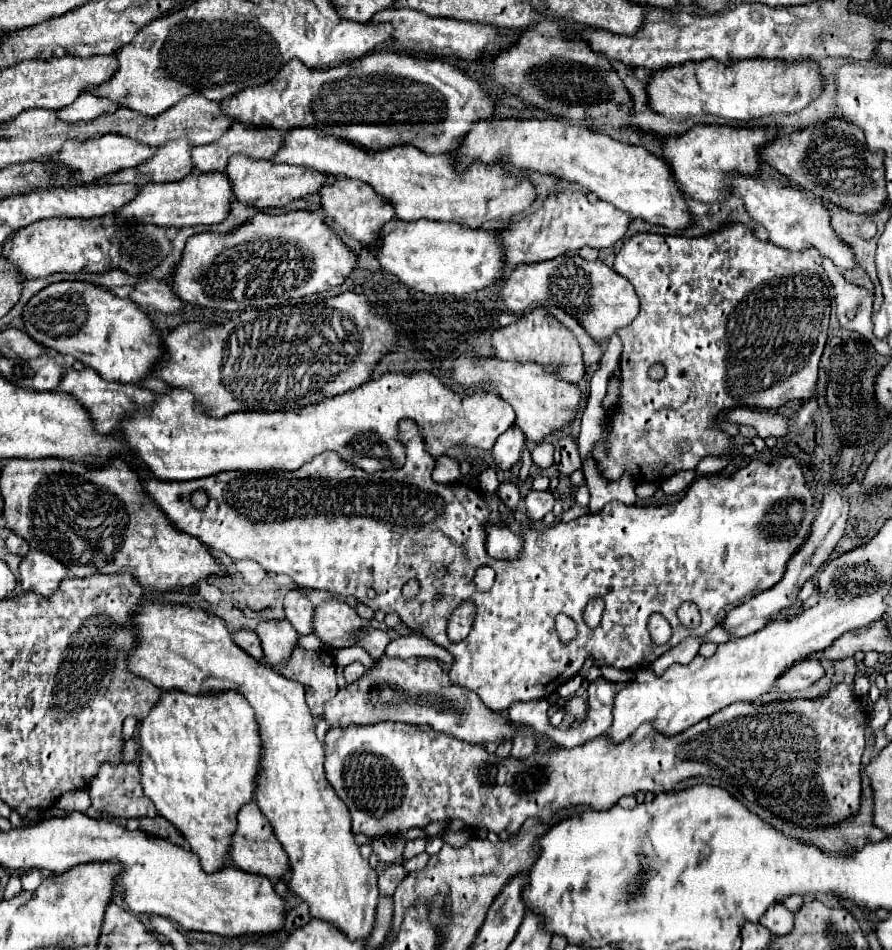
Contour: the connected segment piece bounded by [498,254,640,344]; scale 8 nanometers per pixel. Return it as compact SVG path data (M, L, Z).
M562 254L546 262L516 266L510 276L502 280L498 296L512 314L522 314L530 306L554 304L576 318L598 344L606 342L616 330L628 326L640 312L634 286L624 276L616 274L602 260L588 262L578 254Z

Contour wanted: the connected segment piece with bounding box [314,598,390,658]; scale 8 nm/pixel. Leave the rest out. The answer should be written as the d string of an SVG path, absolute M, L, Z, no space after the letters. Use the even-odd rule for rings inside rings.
M324 600L314 608L314 634L322 640L328 648L350 648L350 646L362 646L370 652L370 656L380 658L386 650L386 644L390 642L388 634L380 628L374 628L370 620L364 620L356 614L354 608L350 608L346 602L340 600Z

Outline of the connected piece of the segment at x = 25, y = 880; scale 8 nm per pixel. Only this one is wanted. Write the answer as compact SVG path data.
M32 868L32 870L24 872L21 877L21 882L22 886L24 886L24 890L28 890L28 892L36 890L36 888L38 888L42 882L42 870Z

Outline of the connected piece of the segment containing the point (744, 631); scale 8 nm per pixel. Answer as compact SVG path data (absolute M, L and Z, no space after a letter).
M828 490L824 494L824 500L822 500L822 510L818 512L816 520L812 522L810 536L804 540L804 544L800 546L800 550L796 550L796 554L790 558L790 562L786 566L786 572L784 572L782 580L778 582L778 586L772 586L770 590L766 590L766 594L758 594L758 598L752 598L750 602L744 602L744 606L738 606L738 610L730 610L730 614L726 616L726 622L722 626L730 634L734 634L738 638L740 636L748 636L748 634L754 634L754 632L762 630L782 610L794 606L798 602L798 594L800 594L800 588L804 586L804 582L810 580L824 566L824 562L832 554L834 546L842 538L846 520L848 520L848 496Z

